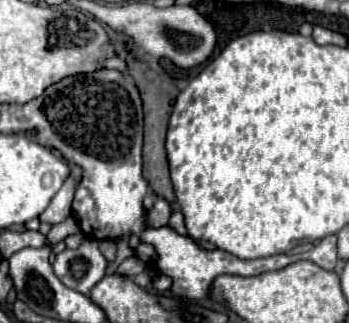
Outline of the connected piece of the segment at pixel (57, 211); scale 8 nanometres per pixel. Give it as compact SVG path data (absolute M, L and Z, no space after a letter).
M70 166L72 174L68 176L68 180L64 182L64 186L56 192L56 196L50 200L48 208L38 216L40 218L39 231L43 235L47 235L50 231L50 224L58 224L62 222L66 216L70 216L70 204L72 204L72 198L74 198L74 190L76 190L76 184L80 180L80 168L78 166Z

